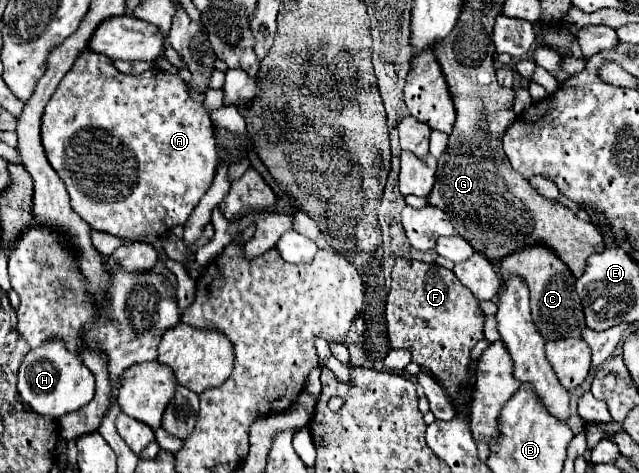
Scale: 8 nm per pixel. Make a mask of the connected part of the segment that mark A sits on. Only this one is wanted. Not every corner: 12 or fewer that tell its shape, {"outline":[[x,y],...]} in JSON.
{"outline":[[80,54],[40,138],[72,210],[184,226],[218,162],[176,74]]}

